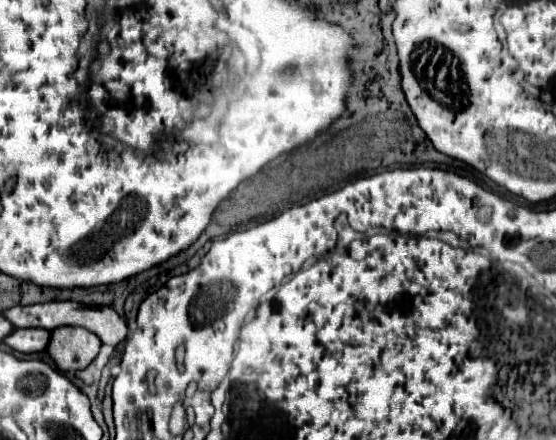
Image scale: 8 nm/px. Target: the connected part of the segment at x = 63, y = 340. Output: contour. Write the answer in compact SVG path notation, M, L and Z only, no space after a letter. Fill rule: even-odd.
M59 327L51 333L47 347L51 359L61 371L85 369L99 353L101 341L95 333L81 327Z

